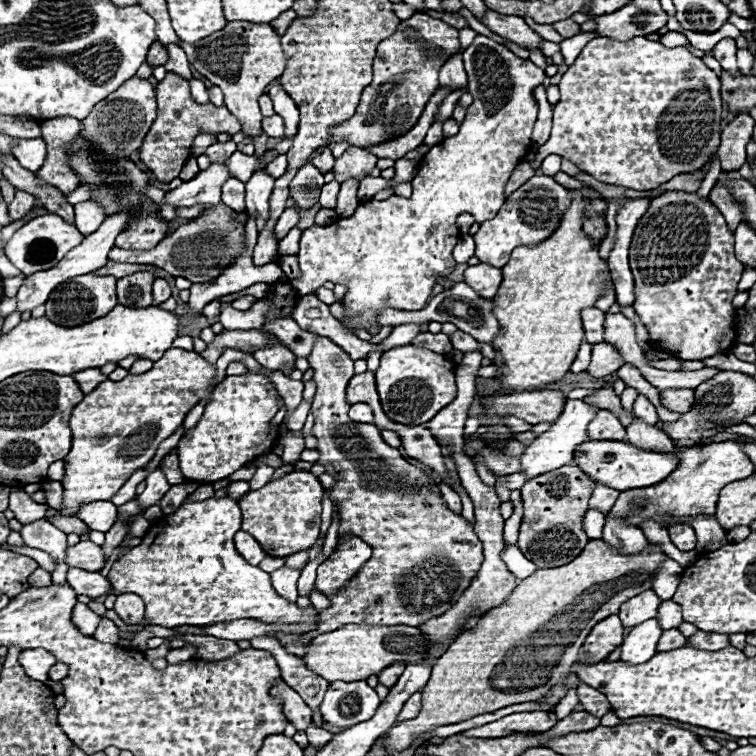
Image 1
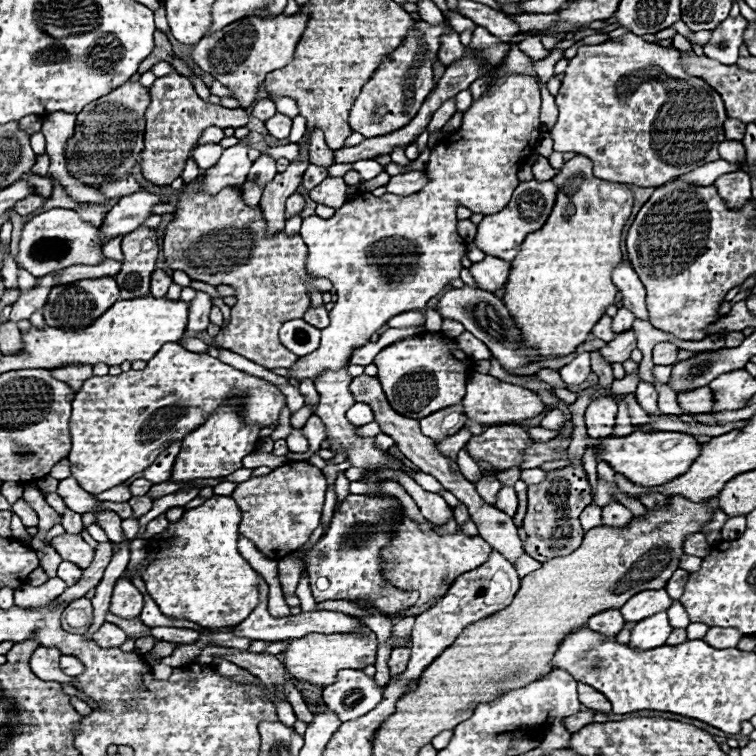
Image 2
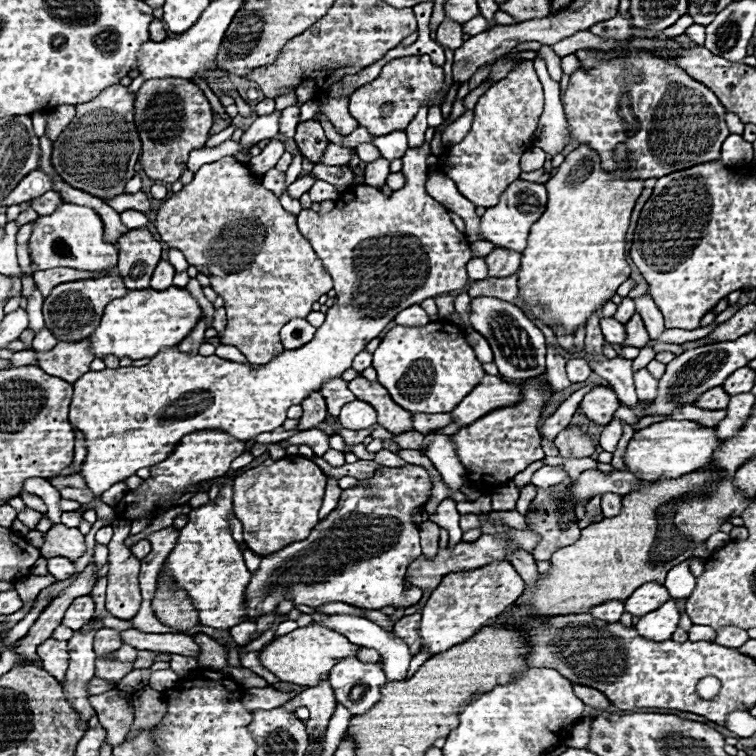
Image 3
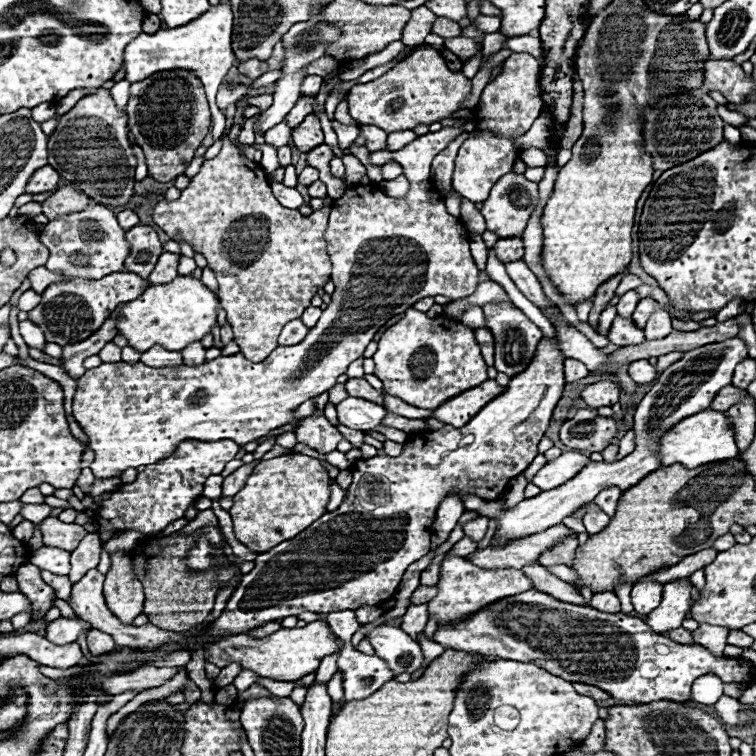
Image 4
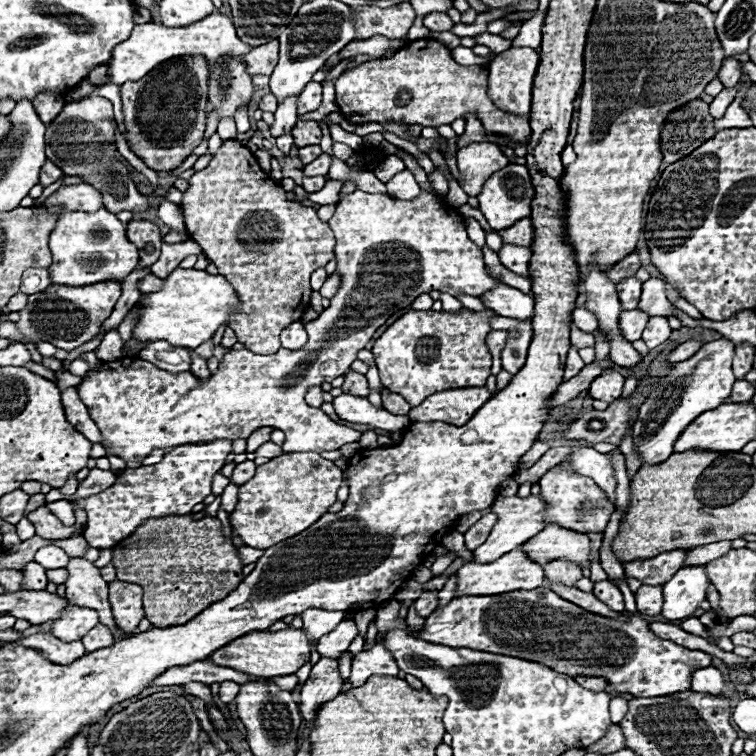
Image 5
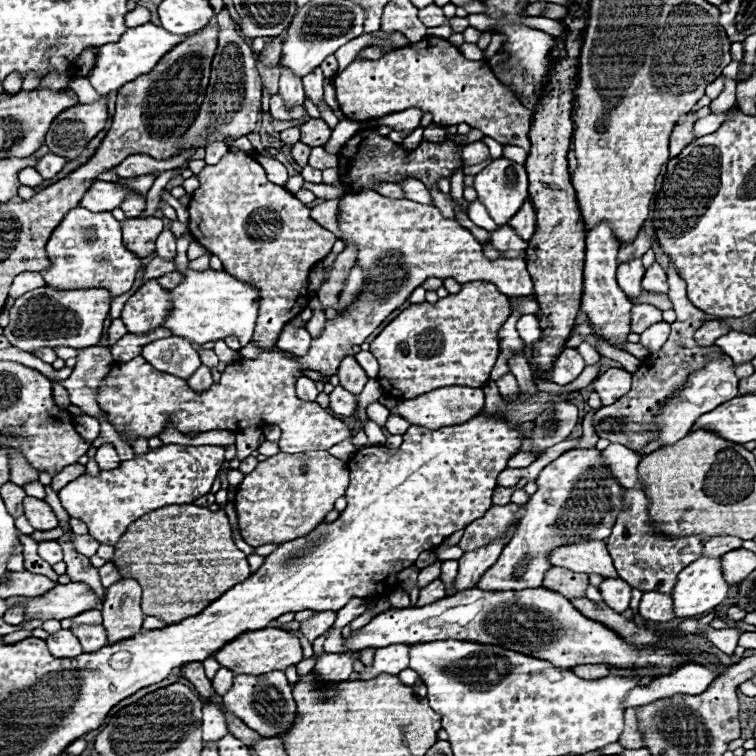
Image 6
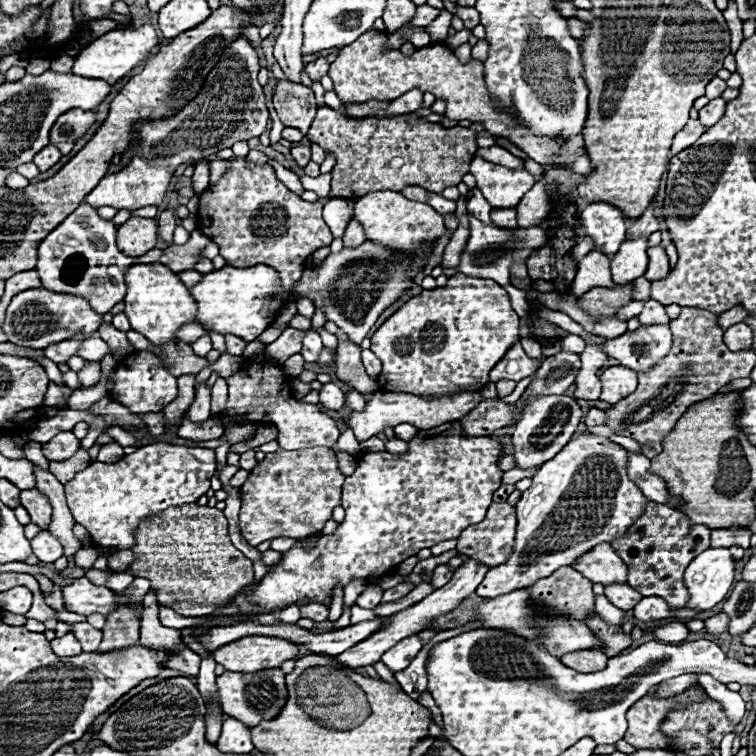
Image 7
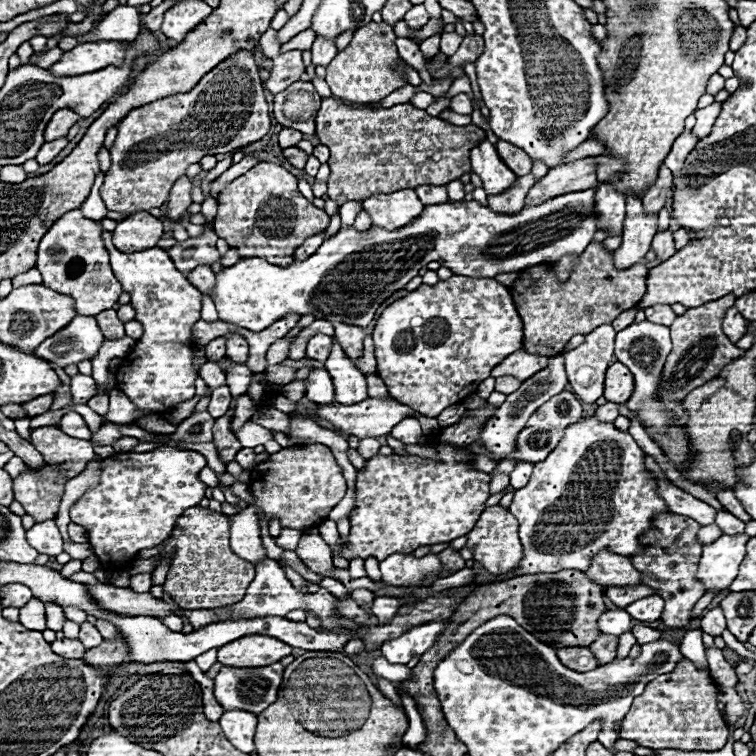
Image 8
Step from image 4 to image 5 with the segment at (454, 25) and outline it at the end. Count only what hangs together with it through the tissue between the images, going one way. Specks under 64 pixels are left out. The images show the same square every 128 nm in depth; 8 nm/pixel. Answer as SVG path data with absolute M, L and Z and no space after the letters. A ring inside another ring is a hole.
M434 12L434 14L426 14L424 16L424 26L432 32L448 32L452 30L454 22L450 20L448 14L442 14L442 12Z

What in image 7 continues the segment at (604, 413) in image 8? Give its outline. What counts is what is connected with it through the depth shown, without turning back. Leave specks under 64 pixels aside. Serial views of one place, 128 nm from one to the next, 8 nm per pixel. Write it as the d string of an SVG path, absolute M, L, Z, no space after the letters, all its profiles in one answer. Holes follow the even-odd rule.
M590 408L590 410L588 410L588 414L586 414L586 420L584 420L584 424L586 424L588 428L592 428L592 426L600 426L600 424L604 424L604 418L606 418L604 410Z

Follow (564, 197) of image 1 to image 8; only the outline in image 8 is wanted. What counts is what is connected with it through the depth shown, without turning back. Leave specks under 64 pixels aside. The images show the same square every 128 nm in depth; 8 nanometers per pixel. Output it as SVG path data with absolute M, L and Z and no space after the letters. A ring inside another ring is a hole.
M488 140L472 148L470 162L472 172L482 178L486 194L498 194L498 190L506 190L506 186L512 186L518 180L518 176L498 158L494 146Z

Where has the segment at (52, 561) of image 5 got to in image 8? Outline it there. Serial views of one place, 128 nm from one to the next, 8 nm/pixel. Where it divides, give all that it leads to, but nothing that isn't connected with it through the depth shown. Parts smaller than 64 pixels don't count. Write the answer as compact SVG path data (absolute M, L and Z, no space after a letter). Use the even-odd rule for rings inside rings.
M54 520L38 522L28 532L28 542L38 550L38 554L46 554L50 558L58 556L62 552L62 536L54 524Z

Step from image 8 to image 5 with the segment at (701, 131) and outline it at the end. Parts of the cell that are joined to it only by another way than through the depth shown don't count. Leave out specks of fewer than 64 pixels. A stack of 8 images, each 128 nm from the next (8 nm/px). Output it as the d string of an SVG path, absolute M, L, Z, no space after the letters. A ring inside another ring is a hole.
M730 56L730 58L726 58L726 60L722 62L720 78L722 78L724 88L732 88L732 86L736 86L738 78L742 76L740 66L742 66L742 62L740 62L740 60L736 60L736 58L732 58L732 56Z

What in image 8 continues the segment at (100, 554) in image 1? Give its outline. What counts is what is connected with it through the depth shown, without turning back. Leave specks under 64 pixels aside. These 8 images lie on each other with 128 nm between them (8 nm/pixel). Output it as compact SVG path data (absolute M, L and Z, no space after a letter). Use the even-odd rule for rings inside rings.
M46 466L40 472L24 470L14 478L14 498L24 506L26 514L36 522L44 522L46 518L56 518L64 484L66 472L52 466Z

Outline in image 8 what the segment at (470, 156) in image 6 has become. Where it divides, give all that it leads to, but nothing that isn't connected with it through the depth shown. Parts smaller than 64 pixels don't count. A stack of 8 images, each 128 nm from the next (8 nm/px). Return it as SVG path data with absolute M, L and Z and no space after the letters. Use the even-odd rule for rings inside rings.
M498 140L496 142L496 152L504 160L504 164L516 174L516 176L526 176L532 170L532 160L524 150L518 150L516 146Z

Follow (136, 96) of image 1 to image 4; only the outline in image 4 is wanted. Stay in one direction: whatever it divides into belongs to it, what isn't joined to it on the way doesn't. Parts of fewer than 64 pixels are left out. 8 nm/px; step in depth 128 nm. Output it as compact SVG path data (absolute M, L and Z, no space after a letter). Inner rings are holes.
M96 90L84 96L70 112L60 116L54 134L48 138L48 164L58 174L86 192L100 204L118 208L134 196L136 158L130 148L128 116L116 106L110 90Z

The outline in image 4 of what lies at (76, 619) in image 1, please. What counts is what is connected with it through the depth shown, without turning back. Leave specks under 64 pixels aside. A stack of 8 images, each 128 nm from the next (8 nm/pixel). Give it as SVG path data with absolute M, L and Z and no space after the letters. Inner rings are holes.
M40 570L40 576L42 576L42 580L44 580L46 584L50 584L50 586L56 590L56 596L58 596L58 598L70 602L70 588L72 588L72 586L70 586L70 582L68 582L66 576L56 576L56 574L48 572L48 570Z

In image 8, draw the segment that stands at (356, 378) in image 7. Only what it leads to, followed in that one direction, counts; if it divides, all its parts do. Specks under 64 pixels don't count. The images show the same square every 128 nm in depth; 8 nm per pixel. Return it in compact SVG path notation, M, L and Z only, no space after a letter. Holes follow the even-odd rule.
M342 322L334 324L334 328L336 328L336 334L334 334L336 342L342 346L346 356L352 358L352 362L356 364L358 358L362 358L362 338L366 336L366 330L358 326L346 326ZM364 374L364 376L366 376L366 384L368 384L368 394L370 394L370 398L388 396L386 384L384 384L376 374Z

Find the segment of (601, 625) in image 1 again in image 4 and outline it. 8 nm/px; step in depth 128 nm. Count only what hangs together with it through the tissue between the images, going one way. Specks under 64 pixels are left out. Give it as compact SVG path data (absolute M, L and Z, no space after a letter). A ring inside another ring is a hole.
M598 592L598 594L594 594L590 606L596 608L596 610L602 610L606 614L618 614L620 612L620 600L612 592Z

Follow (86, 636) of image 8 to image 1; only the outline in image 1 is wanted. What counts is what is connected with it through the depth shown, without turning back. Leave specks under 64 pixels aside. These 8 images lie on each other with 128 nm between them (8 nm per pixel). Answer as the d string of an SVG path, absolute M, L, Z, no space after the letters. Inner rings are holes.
M102 618L100 626L96 628L94 632L94 638L100 640L100 642L110 642L110 644L116 644L118 642L118 626L108 620L108 618Z

